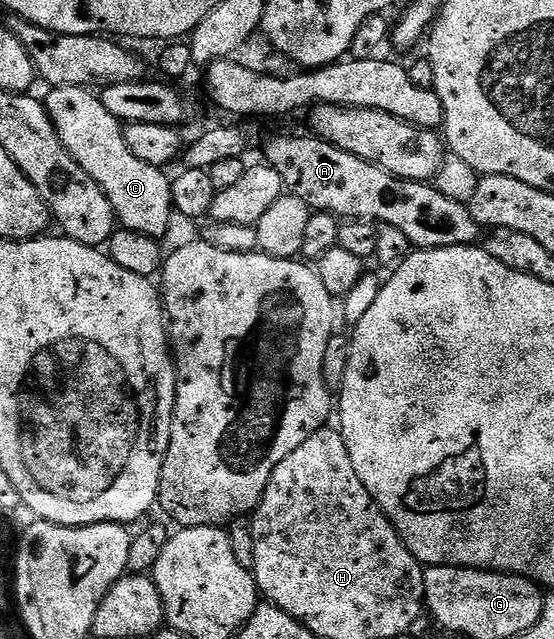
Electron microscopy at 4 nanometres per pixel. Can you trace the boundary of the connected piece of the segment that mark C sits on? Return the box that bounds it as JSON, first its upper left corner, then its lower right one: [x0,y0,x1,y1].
[45,87,176,237]

